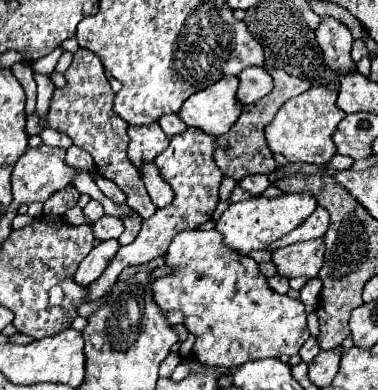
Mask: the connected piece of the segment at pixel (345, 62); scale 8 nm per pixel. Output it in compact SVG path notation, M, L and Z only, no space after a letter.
M321 18L321 20L323 24L317 28L315 34L317 34L319 48L323 50L325 62L335 72L341 72L341 74L355 72L357 64L349 56L351 44L353 44L349 28L333 18Z

